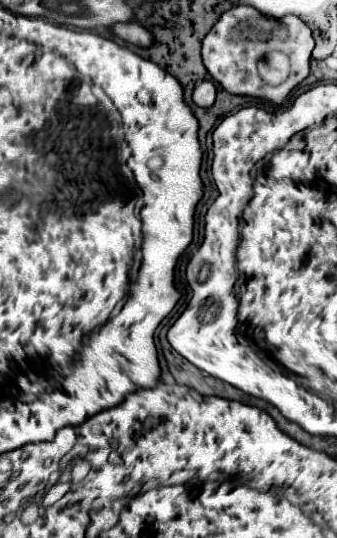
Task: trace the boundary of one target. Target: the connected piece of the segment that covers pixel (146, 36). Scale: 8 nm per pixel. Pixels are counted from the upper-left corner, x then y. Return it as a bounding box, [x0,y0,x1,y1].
[112,22,154,48]

